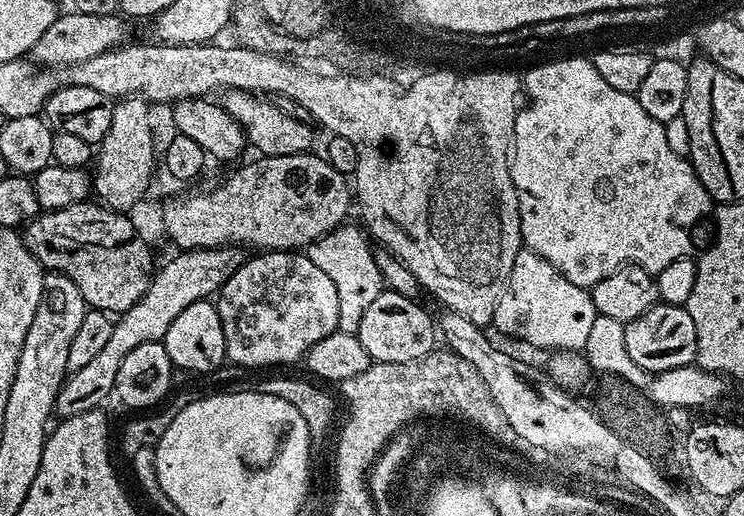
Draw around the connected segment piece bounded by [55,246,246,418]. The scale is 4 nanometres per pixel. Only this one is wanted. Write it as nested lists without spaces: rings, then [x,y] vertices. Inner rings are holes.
[[[240,246],[189,248],[175,254],[177,256],[173,260],[168,260],[161,268],[159,265],[155,269],[149,288],[142,294],[141,300],[125,312],[119,313],[103,350],[87,366],[82,366],[82,370],[68,373],[56,399],[57,417],[73,416],[91,408],[100,408],[103,400],[113,395],[122,358],[130,354],[134,346],[142,346],[155,340],[163,341],[166,330],[170,330],[170,322],[174,322],[174,318],[178,318],[178,314],[182,314],[186,306],[215,297],[230,274],[234,274],[234,270],[238,270],[238,266],[242,266],[246,259],[245,249]]]

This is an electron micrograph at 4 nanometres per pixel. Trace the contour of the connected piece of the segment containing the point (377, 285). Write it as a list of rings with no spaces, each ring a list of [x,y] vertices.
[[[345,222],[340,227],[335,228],[332,232],[326,233],[322,238],[318,238],[306,249],[306,254],[314,266],[320,267],[338,289],[338,308],[340,310],[338,318],[338,329],[342,332],[359,333],[362,314],[366,314],[366,306],[378,298],[380,292],[385,291],[385,282],[383,274],[379,272],[378,263],[376,263],[376,252],[370,243],[370,237],[359,223]]]

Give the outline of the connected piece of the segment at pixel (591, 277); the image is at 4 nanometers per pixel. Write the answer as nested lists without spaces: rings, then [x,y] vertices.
[[[587,55],[568,56],[565,60],[552,60],[549,64],[540,64],[537,68],[530,69],[528,73],[523,73],[522,83],[526,93],[526,103],[516,115],[514,122],[510,167],[520,203],[520,238],[523,247],[546,258],[546,262],[550,262],[550,266],[554,266],[554,270],[558,270],[567,280],[574,282],[574,286],[589,290],[598,282],[602,282],[602,278],[614,274],[627,263],[642,266],[653,274],[661,274],[660,272],[666,271],[675,260],[682,259],[692,248],[692,227],[708,211],[708,215],[713,211],[714,201],[708,195],[706,186],[702,186],[702,182],[697,178],[696,171],[692,169],[691,159],[683,155],[680,157],[672,149],[672,144],[668,141],[669,129],[654,118],[650,118],[646,110],[642,110],[642,102],[638,102],[636,95],[614,90],[614,86],[608,85],[606,78],[598,74],[598,70]]]

